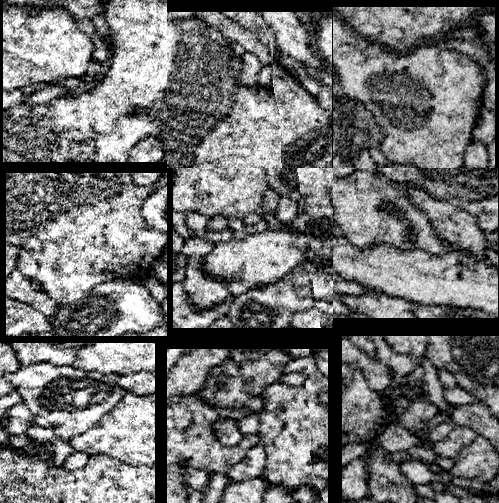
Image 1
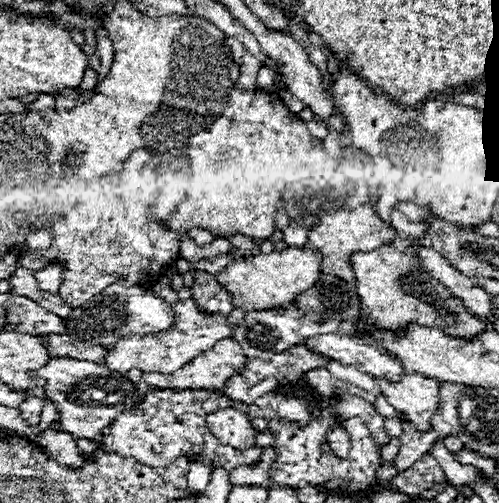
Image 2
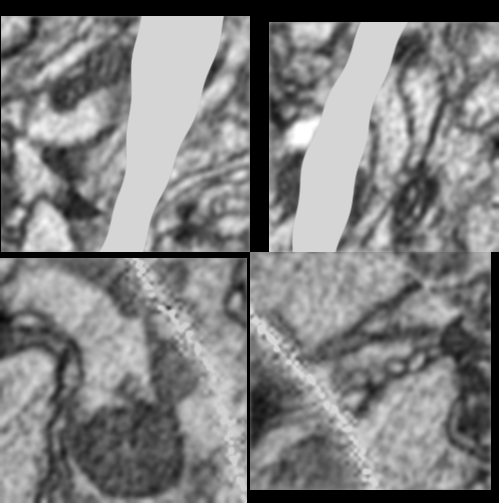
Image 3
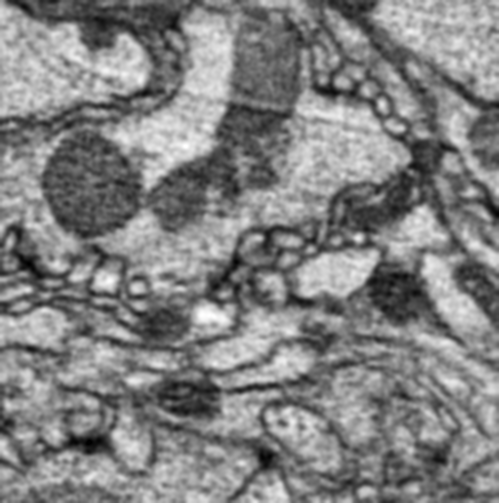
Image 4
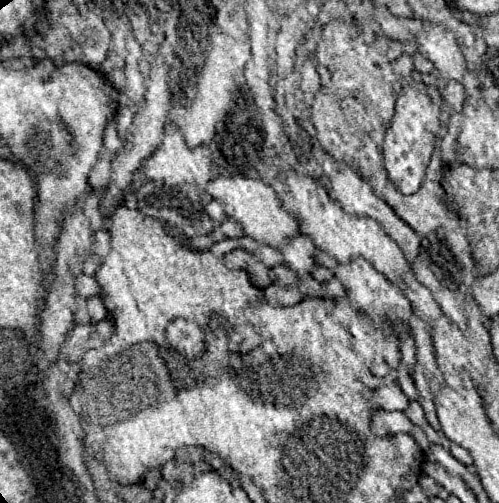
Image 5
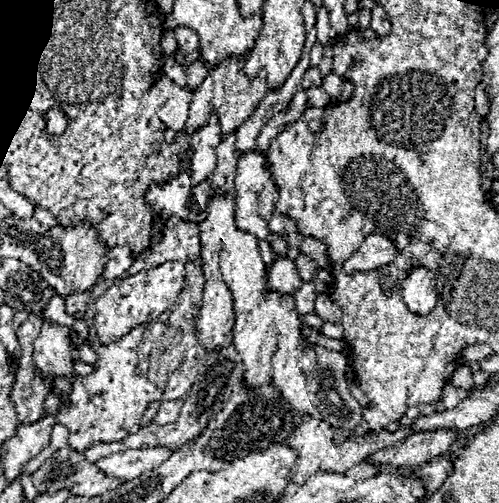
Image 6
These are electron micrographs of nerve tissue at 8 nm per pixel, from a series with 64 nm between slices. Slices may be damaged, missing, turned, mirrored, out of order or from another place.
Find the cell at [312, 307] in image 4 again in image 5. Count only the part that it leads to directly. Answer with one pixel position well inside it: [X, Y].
[345, 238]

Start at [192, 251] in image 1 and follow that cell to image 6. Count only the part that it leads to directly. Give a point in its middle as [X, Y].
[305, 300]

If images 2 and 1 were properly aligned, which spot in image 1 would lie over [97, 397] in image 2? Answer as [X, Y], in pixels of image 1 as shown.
[79, 399]

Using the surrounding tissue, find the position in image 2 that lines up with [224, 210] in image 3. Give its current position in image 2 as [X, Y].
[352, 428]

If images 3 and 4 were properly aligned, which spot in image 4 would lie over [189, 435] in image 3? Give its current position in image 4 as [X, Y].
[124, 231]

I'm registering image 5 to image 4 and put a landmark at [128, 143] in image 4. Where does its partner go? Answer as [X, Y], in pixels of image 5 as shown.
[264, 455]

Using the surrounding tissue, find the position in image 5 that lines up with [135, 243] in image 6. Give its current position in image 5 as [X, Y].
[453, 176]

